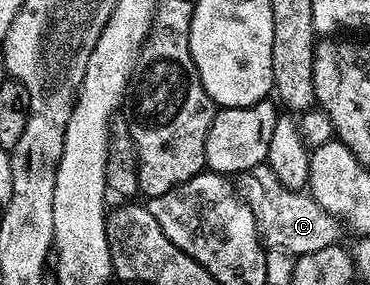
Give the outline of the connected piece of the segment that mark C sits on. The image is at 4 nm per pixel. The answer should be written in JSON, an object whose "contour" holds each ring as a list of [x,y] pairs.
{"contour":[[[262,163],[243,171],[236,178],[235,184],[242,201],[247,207],[251,207],[257,232],[270,250],[300,255],[320,251],[323,247],[331,247],[342,240],[342,222],[328,213],[308,192],[283,187],[283,183],[279,183],[279,179],[275,179],[275,175],[269,170],[268,164]]]}

